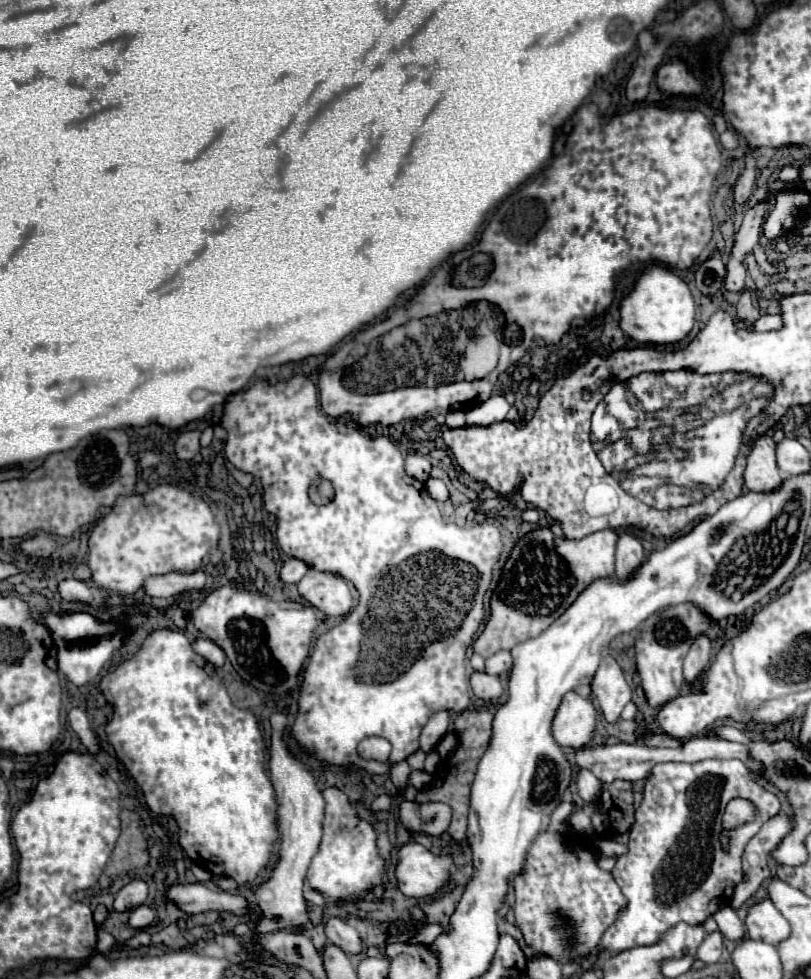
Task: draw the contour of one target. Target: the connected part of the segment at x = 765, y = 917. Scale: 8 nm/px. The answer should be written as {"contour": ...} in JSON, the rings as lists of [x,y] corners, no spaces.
{"contour":[[[769,899],[749,909],[745,925],[751,939],[767,941],[769,945],[775,945],[775,947],[791,935],[791,927],[787,919],[777,911],[777,907]]]}

